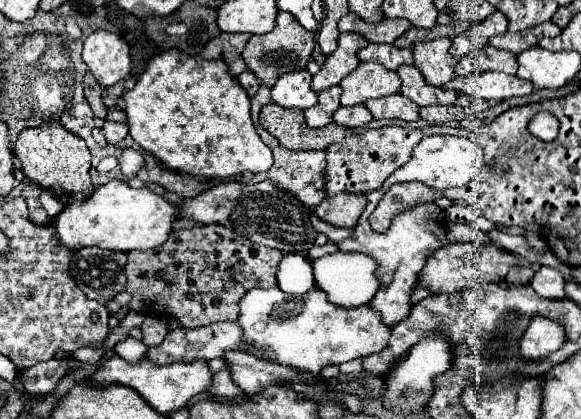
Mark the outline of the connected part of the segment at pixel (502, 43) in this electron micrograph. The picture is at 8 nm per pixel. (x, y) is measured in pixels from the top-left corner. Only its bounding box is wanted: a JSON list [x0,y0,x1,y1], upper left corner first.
[489,29,535,55]

